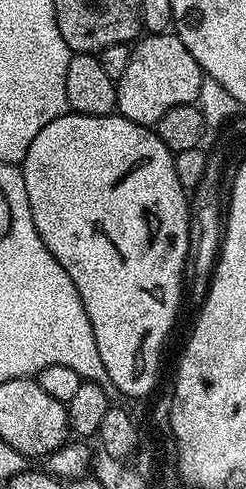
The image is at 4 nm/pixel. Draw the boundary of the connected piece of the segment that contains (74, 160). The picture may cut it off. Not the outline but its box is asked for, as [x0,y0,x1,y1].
[20,113,192,399]

